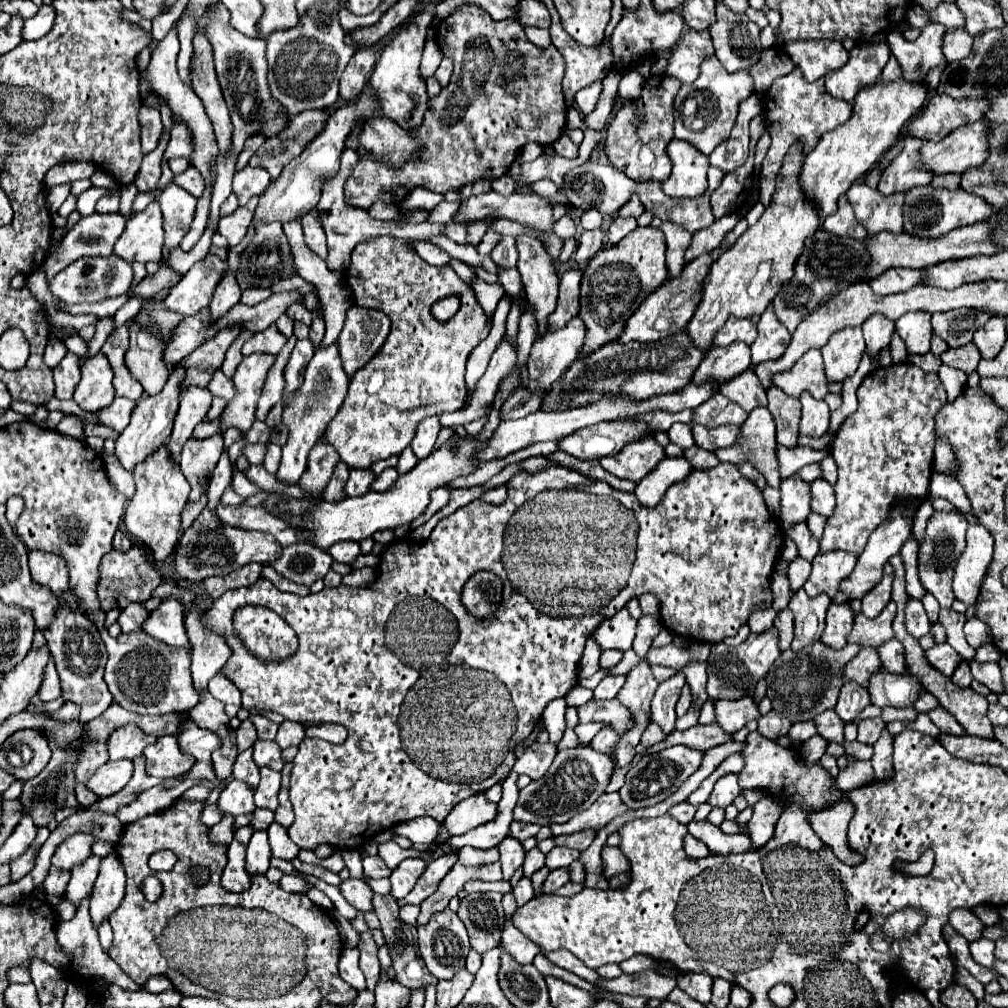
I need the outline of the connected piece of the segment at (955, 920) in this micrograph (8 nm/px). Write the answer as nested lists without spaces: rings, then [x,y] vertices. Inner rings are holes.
[[[956,909],[950,913],[950,925],[964,935],[968,941],[980,939],[984,931],[984,923],[970,909]]]

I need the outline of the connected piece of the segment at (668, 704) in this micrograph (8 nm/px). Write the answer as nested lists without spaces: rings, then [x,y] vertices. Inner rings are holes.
[[[676,673],[674,677],[662,681],[652,697],[652,717],[650,719],[658,723],[666,735],[674,731],[674,723],[676,723],[674,705],[680,697],[682,687],[684,687],[684,673]]]

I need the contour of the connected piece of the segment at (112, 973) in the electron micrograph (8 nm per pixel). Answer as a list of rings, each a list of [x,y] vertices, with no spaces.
[[[88,899],[82,901],[82,905],[78,907],[78,913],[74,919],[70,921],[60,921],[58,923],[58,931],[56,931],[56,937],[58,937],[58,943],[64,947],[64,951],[68,951],[72,955],[72,965],[74,965],[74,971],[82,977],[100,977],[104,979],[106,983],[114,983],[122,989],[128,989],[128,991],[138,991],[140,985],[136,985],[110,957],[108,953],[104,953],[104,949],[100,947],[100,941],[98,941],[98,931],[96,927],[92,925],[92,919],[90,919],[90,911],[88,911]]]

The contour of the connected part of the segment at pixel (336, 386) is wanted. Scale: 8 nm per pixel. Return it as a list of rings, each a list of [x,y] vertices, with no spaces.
[[[332,343],[328,347],[322,347],[314,353],[310,365],[306,367],[306,377],[304,383],[300,387],[300,391],[296,391],[288,405],[284,407],[284,425],[290,431],[288,443],[282,447],[282,463],[278,469],[278,479],[284,483],[298,483],[300,475],[306,469],[306,457],[308,451],[316,445],[316,441],[320,441],[320,437],[324,435],[328,423],[332,421],[332,417],[338,413],[346,393],[348,393],[348,375],[342,369],[342,361],[340,361],[340,353],[338,353],[338,343]]]

